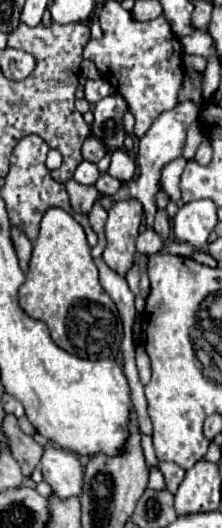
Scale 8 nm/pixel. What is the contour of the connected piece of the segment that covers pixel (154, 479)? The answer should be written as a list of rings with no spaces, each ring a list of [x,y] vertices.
[[[150,467],[148,487],[150,487],[150,489],[156,489],[156,491],[160,491],[160,489],[164,489],[164,487],[166,487],[166,483],[164,483],[164,475],[160,473],[160,469],[158,469],[158,467]]]

